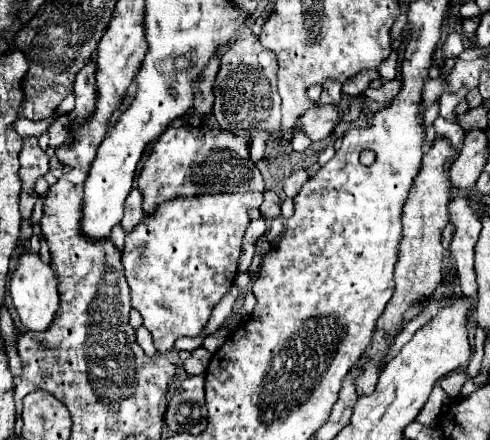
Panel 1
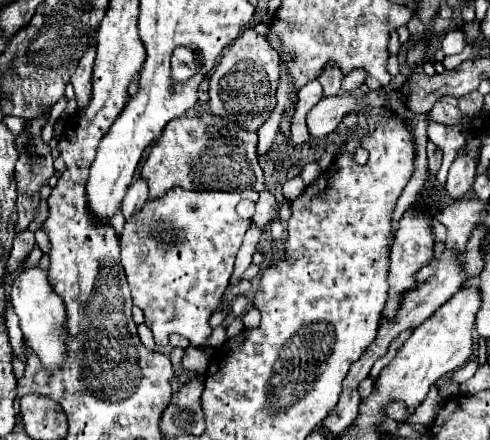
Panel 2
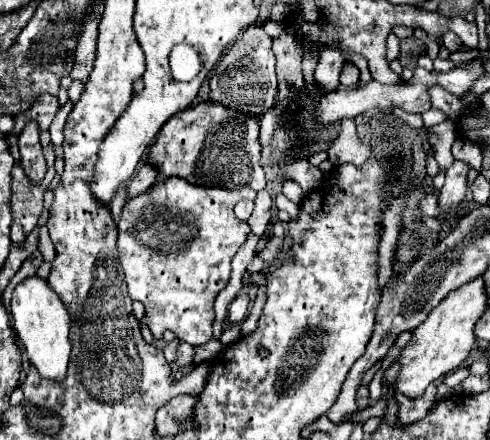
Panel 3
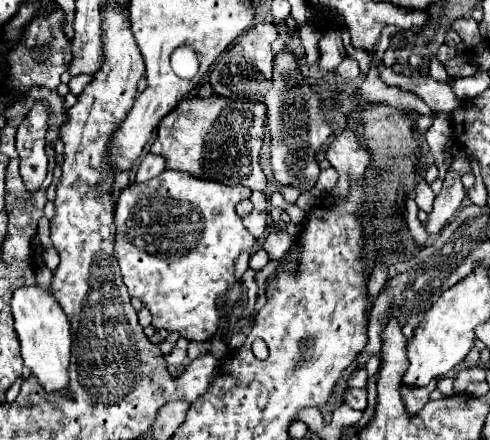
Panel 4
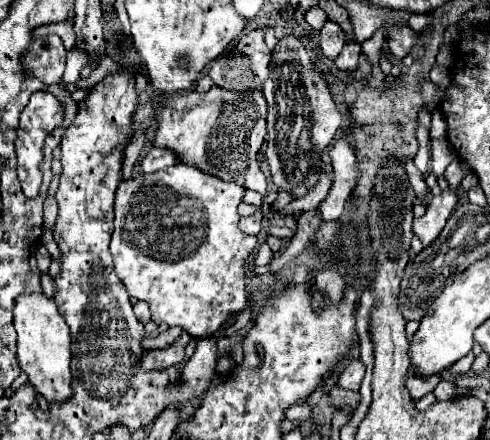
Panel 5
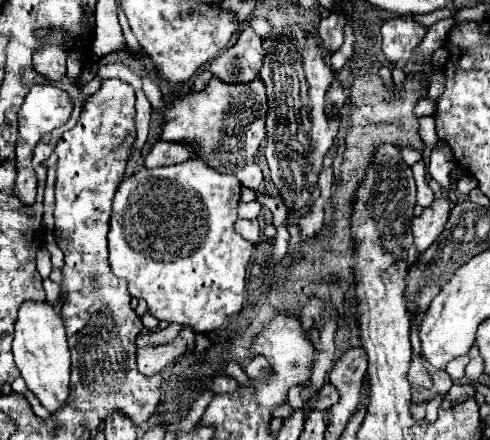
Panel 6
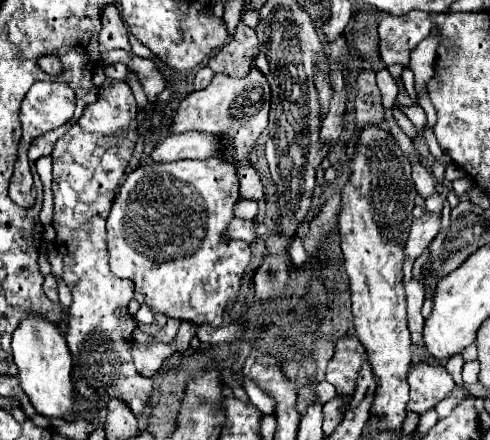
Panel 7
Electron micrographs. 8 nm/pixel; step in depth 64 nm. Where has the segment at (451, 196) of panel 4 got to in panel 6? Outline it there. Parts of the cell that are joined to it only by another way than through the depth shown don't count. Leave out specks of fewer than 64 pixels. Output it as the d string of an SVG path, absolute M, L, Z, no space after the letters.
M446 198L434 200L432 206L424 208L422 216L412 220L412 234L414 234L414 246L418 254L422 254L444 230L444 224L448 220L450 202Z

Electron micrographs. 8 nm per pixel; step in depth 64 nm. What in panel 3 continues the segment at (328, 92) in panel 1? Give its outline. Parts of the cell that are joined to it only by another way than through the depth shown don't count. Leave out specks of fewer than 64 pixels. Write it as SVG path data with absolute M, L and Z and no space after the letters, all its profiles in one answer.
M324 48L324 52L320 52L320 60L314 72L316 82L320 82L324 88L334 90L338 86L338 76L344 64L344 56L340 56L340 52L336 52L336 48Z

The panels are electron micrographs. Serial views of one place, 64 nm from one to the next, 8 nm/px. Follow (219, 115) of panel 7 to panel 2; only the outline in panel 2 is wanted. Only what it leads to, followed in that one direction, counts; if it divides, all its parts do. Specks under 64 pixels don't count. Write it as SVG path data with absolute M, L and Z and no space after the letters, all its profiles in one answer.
M216 114L180 116L170 120L154 142L144 166L142 176L148 180L150 198L162 196L168 188L182 186L188 190L264 190L264 174L256 154L258 134L244 130L232 118Z

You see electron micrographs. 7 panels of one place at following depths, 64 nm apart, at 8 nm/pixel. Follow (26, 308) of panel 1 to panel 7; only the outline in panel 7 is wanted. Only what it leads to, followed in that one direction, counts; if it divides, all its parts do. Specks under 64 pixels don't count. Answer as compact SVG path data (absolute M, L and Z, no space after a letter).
M28 316L20 322L12 336L14 364L18 366L18 380L34 410L46 418L76 420L74 412L74 384L72 384L72 356L58 326L40 316Z

